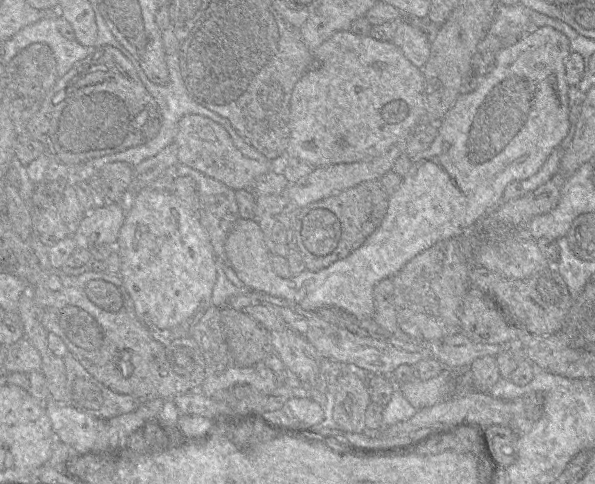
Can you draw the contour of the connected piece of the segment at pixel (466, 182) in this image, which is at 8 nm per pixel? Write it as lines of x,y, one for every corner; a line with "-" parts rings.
543,26
533,28
530,33
523,36
516,44
503,47
500,49
495,57
495,66
490,73
483,77
478,87
467,94
460,94
448,110
441,121
437,123
438,135
428,149
420,153
413,159
412,165
398,190
390,196
389,206
383,222
379,228
366,240
366,242
355,250
347,258
333,263
326,269
319,272
311,272
305,270
298,276
292,276
289,279
279,277
273,270
271,264
271,254
269,253
264,235
260,226
254,221
244,218
239,218
229,232
225,242
225,254
227,264
234,270
237,277
243,282
245,287
255,293
264,293
273,297
277,297
287,301
288,303
299,307
307,312
317,312
325,307
334,307
353,315
357,319
373,319
374,315
374,288
375,285
386,278
395,276
409,261
416,257
421,252
429,249
436,243
450,239
460,238
464,233
471,230
484,215
490,210
494,209
503,201
503,193
506,186
514,181
523,181
536,174
543,166
552,151
559,147
562,140
567,136
570,128
570,108
569,108
569,89
565,76
566,60
572,53
570,41
568,37
560,31
549,27

